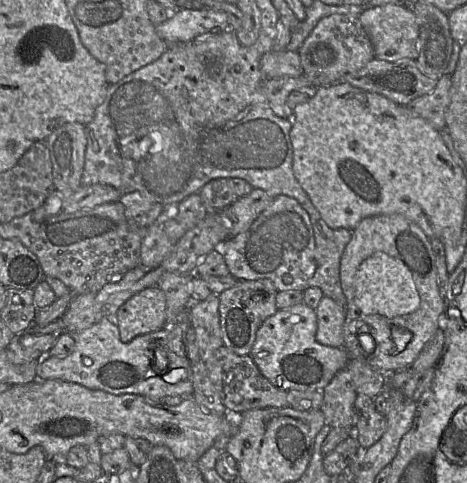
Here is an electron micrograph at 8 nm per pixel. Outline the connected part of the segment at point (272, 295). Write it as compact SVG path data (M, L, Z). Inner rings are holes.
M269 279L238 281L231 289L219 294L219 316L223 345L240 356L250 355L256 333L262 323L279 309L276 306L277 288Z

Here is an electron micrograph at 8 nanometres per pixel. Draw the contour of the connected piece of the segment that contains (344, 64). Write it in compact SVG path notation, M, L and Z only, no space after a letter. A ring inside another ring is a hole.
M331 14L318 21L298 50L303 74L298 77L265 78L263 89L272 111L287 119L290 109L286 105L292 91L321 87L337 82L344 75L362 69L374 57L373 45L358 17Z

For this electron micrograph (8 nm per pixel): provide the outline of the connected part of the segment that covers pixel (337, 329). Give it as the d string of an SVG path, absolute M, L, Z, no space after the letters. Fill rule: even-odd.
M322 297L317 308L316 340L332 348L343 348L343 325L346 318L346 307L340 306L329 297Z

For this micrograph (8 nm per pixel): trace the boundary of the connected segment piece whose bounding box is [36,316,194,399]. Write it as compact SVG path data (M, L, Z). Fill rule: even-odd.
M108 316L73 336L75 345L68 356L47 355L39 361L36 368L37 380L59 379L114 395L137 394L151 399L162 399L166 396L191 397L193 394L193 376L189 359L178 356L168 348L168 332L165 328L123 343L115 316ZM156 350L164 352L168 360L168 370L162 376L153 368ZM178 368L185 370L182 380L175 384L167 382L168 373Z

